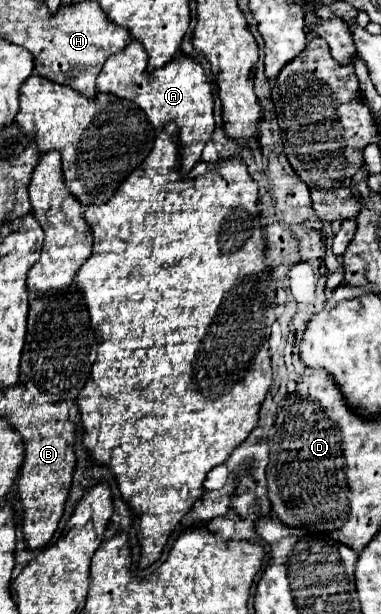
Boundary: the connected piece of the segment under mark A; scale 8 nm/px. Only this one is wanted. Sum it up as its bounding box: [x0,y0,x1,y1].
[96,40,216,176]

